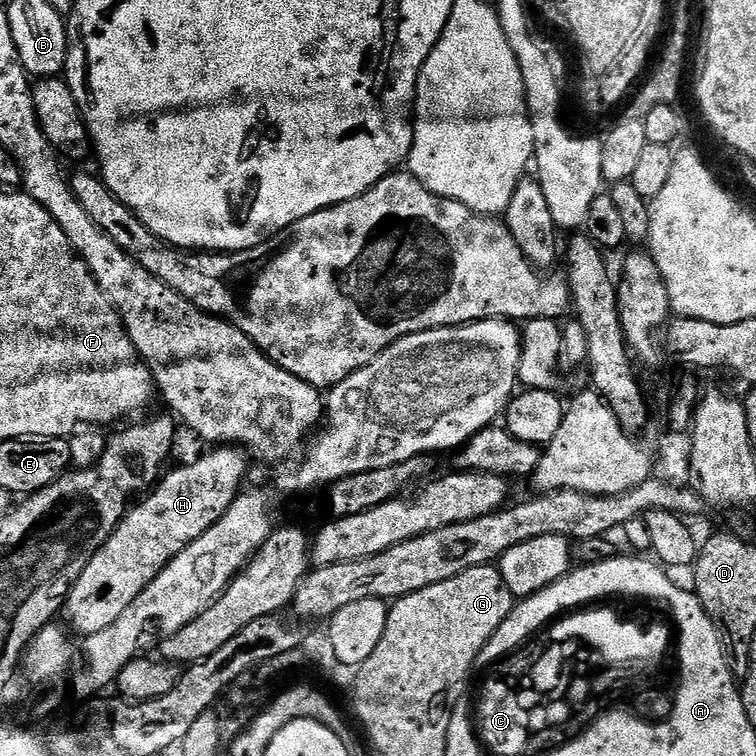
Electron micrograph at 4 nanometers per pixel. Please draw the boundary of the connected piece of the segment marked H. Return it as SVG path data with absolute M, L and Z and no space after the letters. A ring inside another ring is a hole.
M216 446L208 450L205 456L198 457L193 464L184 464L173 472L165 471L159 483L139 501L141 504L137 508L136 505L129 507L114 534L105 542L102 550L90 558L86 570L82 570L62 609L62 616L68 619L67 627L73 633L80 632L79 635L85 637L98 634L98 630L106 630L106 626L113 624L118 614L122 614L122 610L126 610L126 606L130 606L130 602L134 602L134 598L138 598L138 594L142 594L142 590L154 582L156 575L172 559L182 554L190 542L202 538L202 534L206 534L206 530L210 530L210 526L214 526L214 522L218 522L222 514L230 510L236 497L241 495L240 483L248 472L247 459L249 457L239 447Z

